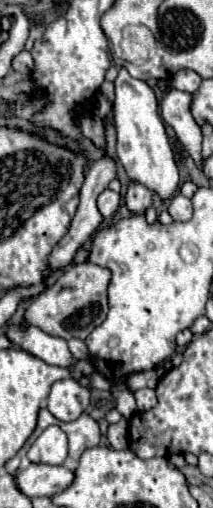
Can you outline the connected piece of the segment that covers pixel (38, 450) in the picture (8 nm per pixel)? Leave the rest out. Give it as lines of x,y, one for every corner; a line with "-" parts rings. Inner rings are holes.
48,426
28,450
30,462
36,464
62,464
66,456
68,456
68,440
58,426

